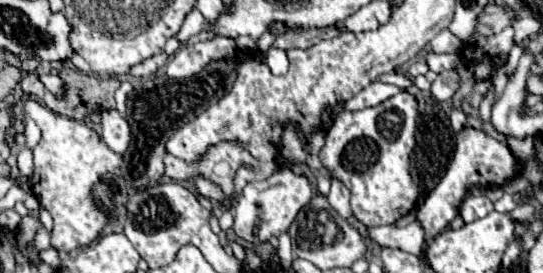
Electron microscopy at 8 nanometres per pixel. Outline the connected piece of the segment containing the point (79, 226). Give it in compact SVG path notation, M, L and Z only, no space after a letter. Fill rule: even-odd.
M33 99L25 103L25 111L41 129L41 141L33 149L35 173L31 177L31 189L53 218L51 246L57 251L87 246L107 223L107 215L97 209L89 197L89 191L103 173L115 171L119 167L121 155L113 153L101 141L99 133L87 127L83 121L57 115Z

